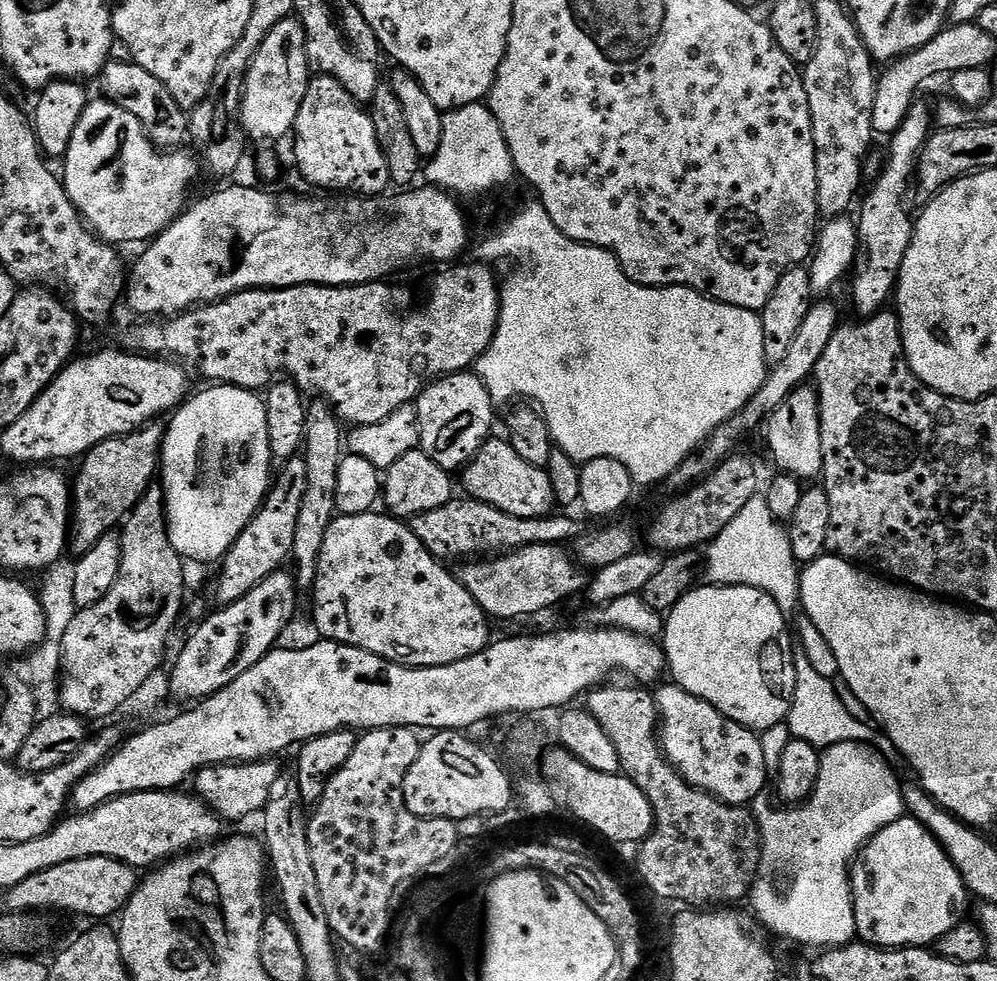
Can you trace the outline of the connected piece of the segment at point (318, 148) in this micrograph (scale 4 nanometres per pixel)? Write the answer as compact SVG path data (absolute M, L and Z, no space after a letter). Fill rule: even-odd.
M316 74L309 79L306 98L302 98L302 110L298 110L291 135L296 136L292 144L296 168L306 183L316 188L329 188L332 192L357 192L360 196L380 196L390 188L390 166L386 166L386 154L378 146L371 115L334 77Z

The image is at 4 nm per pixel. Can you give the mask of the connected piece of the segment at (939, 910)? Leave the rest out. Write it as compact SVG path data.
M907 814L901 816L899 820L896 820L890 826L883 828L873 840L868 841L860 849L860 855L856 857L850 869L850 879L852 881L852 905L856 915L857 937L865 944L875 944L877 948L923 948L935 945L943 936L950 934L950 930L954 930L956 924L961 923L963 916L960 915L967 910L968 900L970 901L968 888L962 882L954 862L950 862L946 850L942 850L942 846L929 834L926 826L922 826L916 819Z

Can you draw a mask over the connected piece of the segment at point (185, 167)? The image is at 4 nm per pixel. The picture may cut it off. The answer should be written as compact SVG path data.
M103 98L93 99L86 106L78 126L74 126L74 138L70 138L68 153L62 157L62 179L70 202L80 211L84 223L107 244L136 244L139 240L152 242L165 232L180 216L189 203L188 191L196 180L198 164L195 157L185 150L161 150L150 142L144 133L142 122L134 114L126 114L116 104Z

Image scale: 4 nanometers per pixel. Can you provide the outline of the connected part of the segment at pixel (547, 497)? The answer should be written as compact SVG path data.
M489 438L478 450L472 461L464 465L464 488L469 497L481 500L506 514L514 514L518 518L534 518L546 516L553 511L556 495L547 471L538 466L530 466L523 458L518 458L514 446L507 439Z

